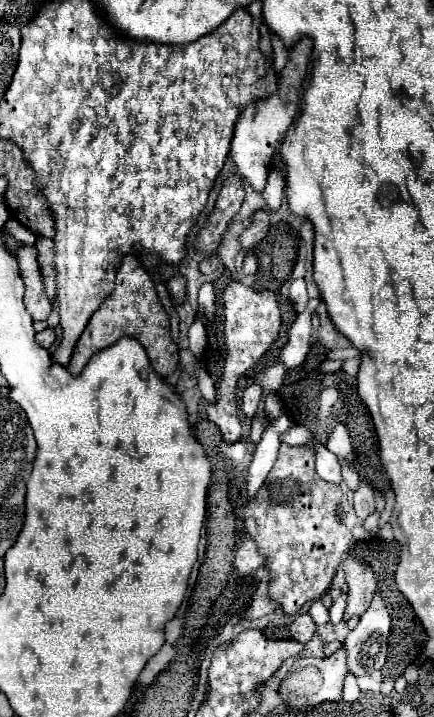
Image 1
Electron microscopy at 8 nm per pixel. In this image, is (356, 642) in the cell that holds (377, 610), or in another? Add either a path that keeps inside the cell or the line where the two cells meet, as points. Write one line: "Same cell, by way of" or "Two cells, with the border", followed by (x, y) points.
Same cell, by way of (370, 626)

